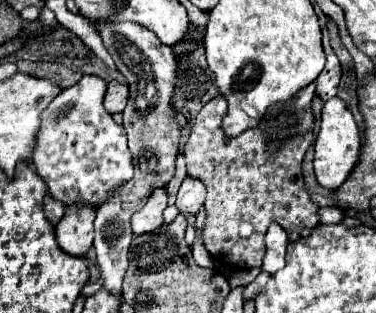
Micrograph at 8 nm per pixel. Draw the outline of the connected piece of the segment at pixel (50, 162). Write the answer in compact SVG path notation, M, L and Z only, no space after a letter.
M84 75L76 85L60 91L54 97L52 105L48 105L40 115L40 129L36 135L36 147L32 151L32 163L36 173L48 185L48 195L60 201L64 207L70 205L92 205L100 207L108 195L120 185L128 183L134 175L132 155L126 145L126 131L122 125L112 121L112 115L104 109L106 83L96 75Z

